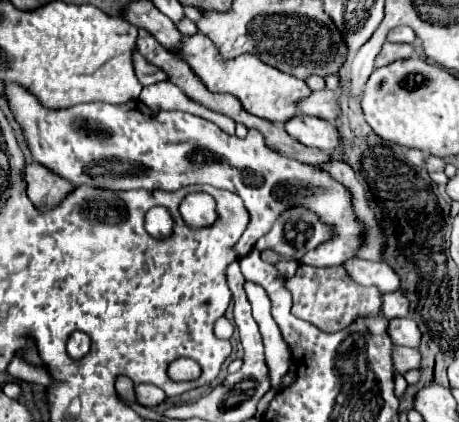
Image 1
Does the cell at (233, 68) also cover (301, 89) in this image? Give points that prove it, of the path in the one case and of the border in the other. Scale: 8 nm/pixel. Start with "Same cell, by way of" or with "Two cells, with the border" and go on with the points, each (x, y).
Same cell, by way of (267, 86)

